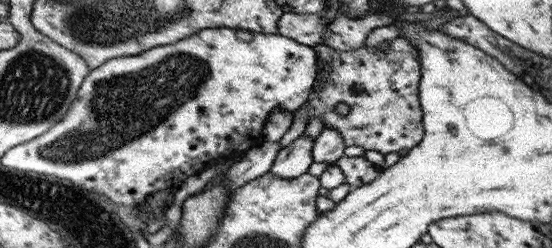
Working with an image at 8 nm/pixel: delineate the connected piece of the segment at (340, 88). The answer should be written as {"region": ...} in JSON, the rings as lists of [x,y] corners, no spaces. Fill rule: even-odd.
{"region":[[[396,37],[389,41],[387,50],[362,46],[359,49],[339,51],[321,44],[313,46],[313,50],[317,57],[317,74],[320,74],[320,68],[326,68],[328,75],[324,77],[324,85],[318,91],[311,90],[303,103],[306,109],[306,121],[314,118],[320,120],[323,128],[334,128],[340,134],[344,146],[360,146],[364,150],[376,150],[383,155],[402,148],[408,150],[420,142],[423,127],[417,92],[421,74],[416,46],[410,46],[408,40]],[[340,102],[348,105],[349,115],[346,117],[340,117],[334,112],[334,106]]]}

